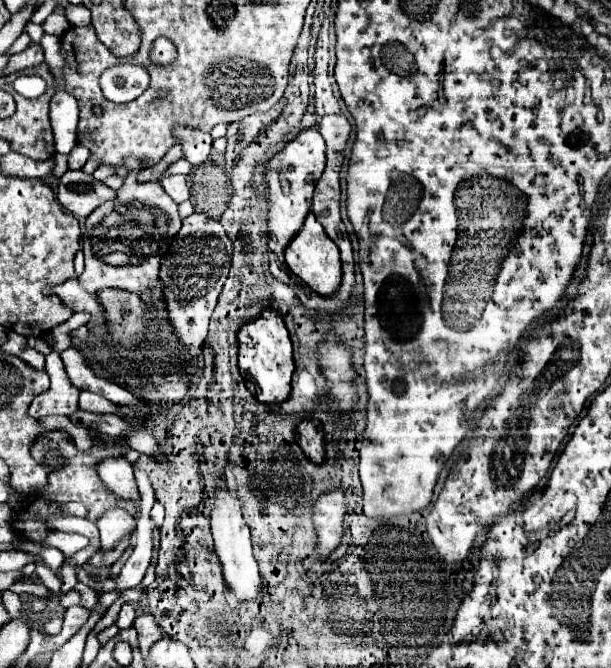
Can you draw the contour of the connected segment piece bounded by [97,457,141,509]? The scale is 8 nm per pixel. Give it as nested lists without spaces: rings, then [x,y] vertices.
[[[107,457],[101,463],[97,463],[97,473],[111,495],[115,495],[117,499],[123,499],[123,501],[133,501],[139,509],[141,495],[139,495],[137,483],[135,483],[133,467],[127,459]]]

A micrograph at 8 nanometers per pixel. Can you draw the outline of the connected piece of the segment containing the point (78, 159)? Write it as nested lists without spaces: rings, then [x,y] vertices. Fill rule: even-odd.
[[[77,145],[71,153],[69,153],[69,169],[81,169],[85,165],[85,161],[89,159],[91,151],[85,145]]]

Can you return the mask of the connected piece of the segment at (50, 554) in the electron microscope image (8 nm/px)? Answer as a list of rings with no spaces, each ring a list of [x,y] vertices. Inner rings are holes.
[[[35,547],[33,551],[39,553],[45,563],[51,563],[51,567],[61,567],[63,563],[63,553],[55,547]]]

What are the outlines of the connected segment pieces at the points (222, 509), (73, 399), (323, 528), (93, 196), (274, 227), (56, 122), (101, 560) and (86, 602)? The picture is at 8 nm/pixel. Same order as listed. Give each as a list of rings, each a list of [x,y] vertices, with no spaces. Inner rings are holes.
[[[225,477],[217,481],[217,503],[211,513],[211,531],[215,539],[215,553],[223,565],[223,577],[225,583],[231,587],[237,603],[247,603],[247,601],[257,601],[261,593],[261,575],[257,561],[253,557],[253,547],[249,539],[249,527],[245,525],[239,509],[239,501],[231,497]]]
[[[51,351],[45,355],[45,369],[51,375],[51,387],[45,393],[39,393],[31,403],[31,417],[41,419],[47,415],[65,415],[71,417],[77,411],[77,399],[81,389],[73,387],[67,379],[65,369],[61,367],[61,355]]]
[[[341,489],[321,495],[319,501],[315,503],[313,523],[319,535],[317,545],[319,557],[327,557],[341,543],[343,515],[345,515],[345,501]]]
[[[67,171],[59,179],[59,203],[77,217],[87,217],[105,201],[113,201],[117,191],[107,187],[103,181],[97,181],[85,171]]]
[[[305,129],[301,131],[287,147],[277,153],[269,163],[267,163],[267,187],[269,187],[269,245],[271,251],[269,255],[275,255],[275,263],[279,263],[279,271],[283,271],[285,263],[285,247],[291,243],[291,239],[301,231],[305,217],[311,211],[311,199],[317,181],[323,175],[325,169],[325,143],[323,137],[319,135],[317,129]]]
[[[65,87],[57,89],[51,99],[51,129],[55,137],[55,151],[69,153],[77,145],[79,107]]]
[[[129,537],[123,539],[123,543],[119,543],[119,547],[115,547],[115,551],[111,551],[111,553],[95,553],[95,555],[89,559],[89,563],[91,563],[91,565],[97,565],[97,567],[111,565],[111,563],[115,563],[115,561],[121,557],[121,553],[123,553],[127,547],[129,547]]]
[[[79,583],[79,585],[75,585],[75,589],[81,593],[81,607],[87,607],[87,609],[93,609],[95,605],[97,605],[97,601],[99,601],[99,597],[97,597],[97,593],[93,591],[93,589],[89,589],[87,585],[83,585],[83,583]]]

